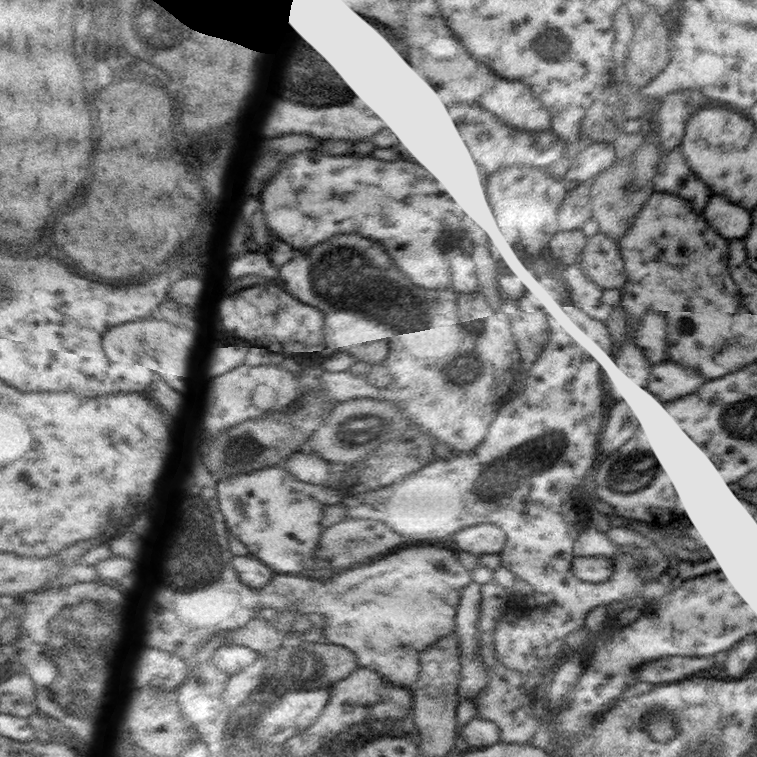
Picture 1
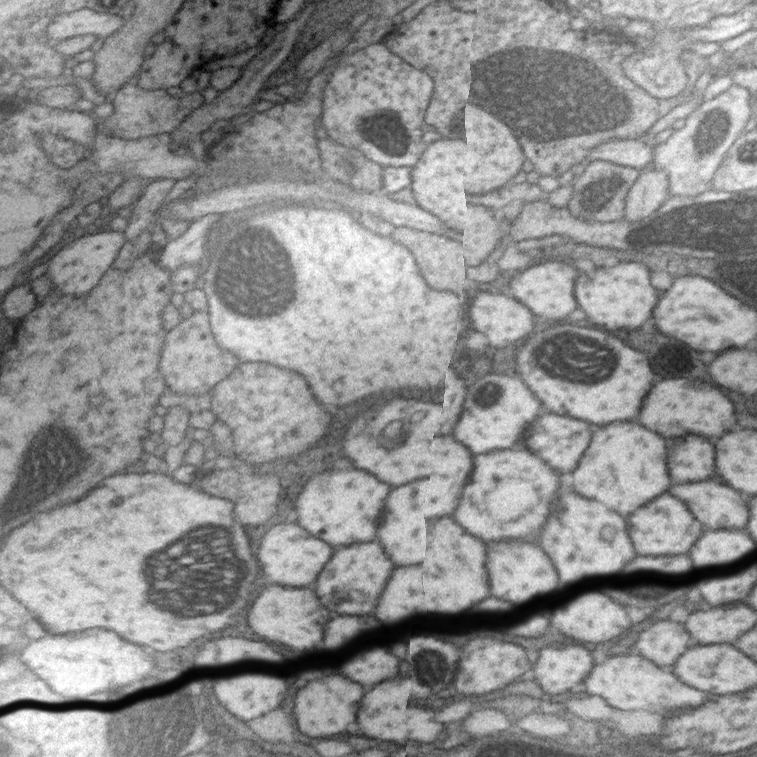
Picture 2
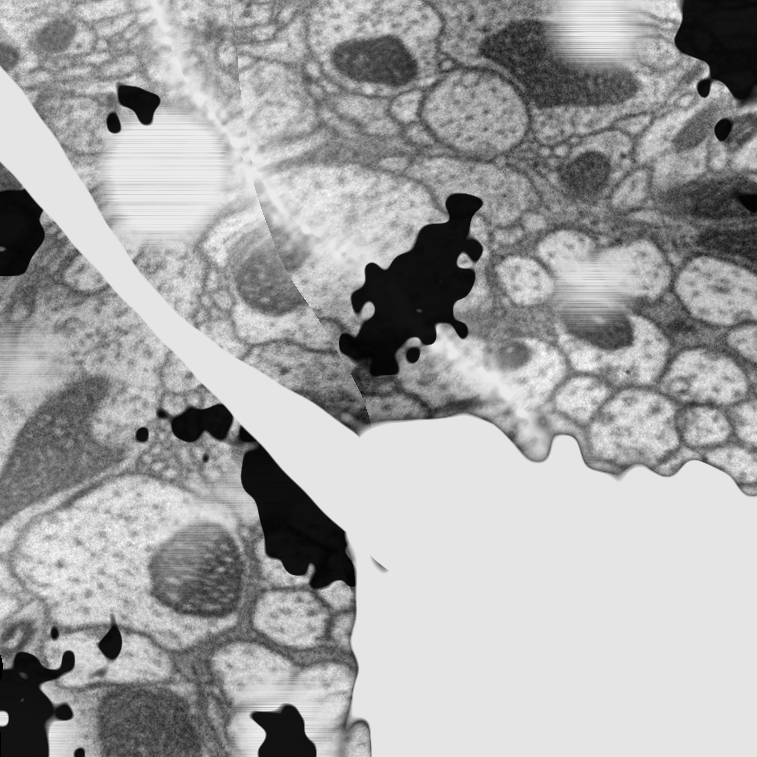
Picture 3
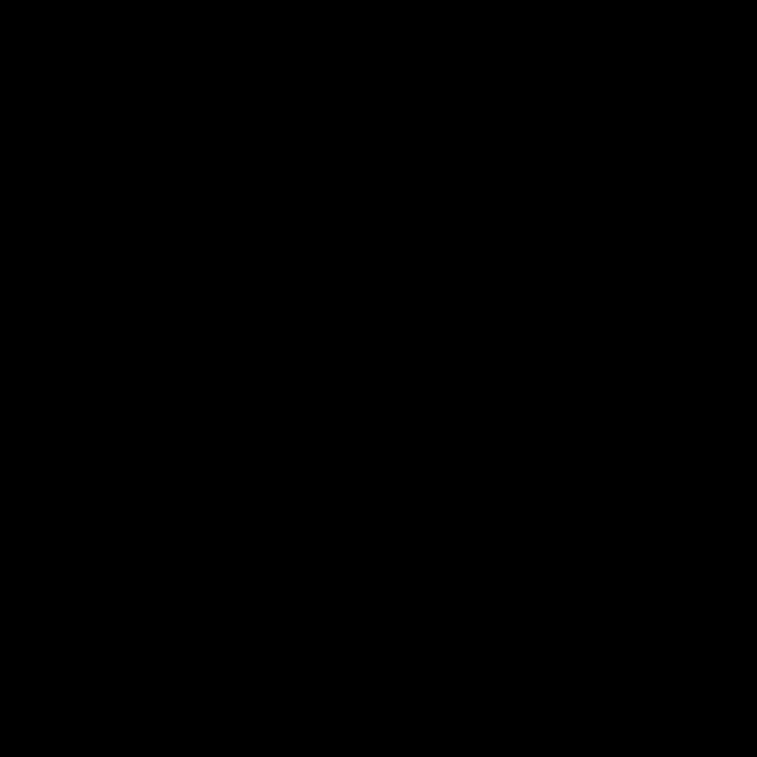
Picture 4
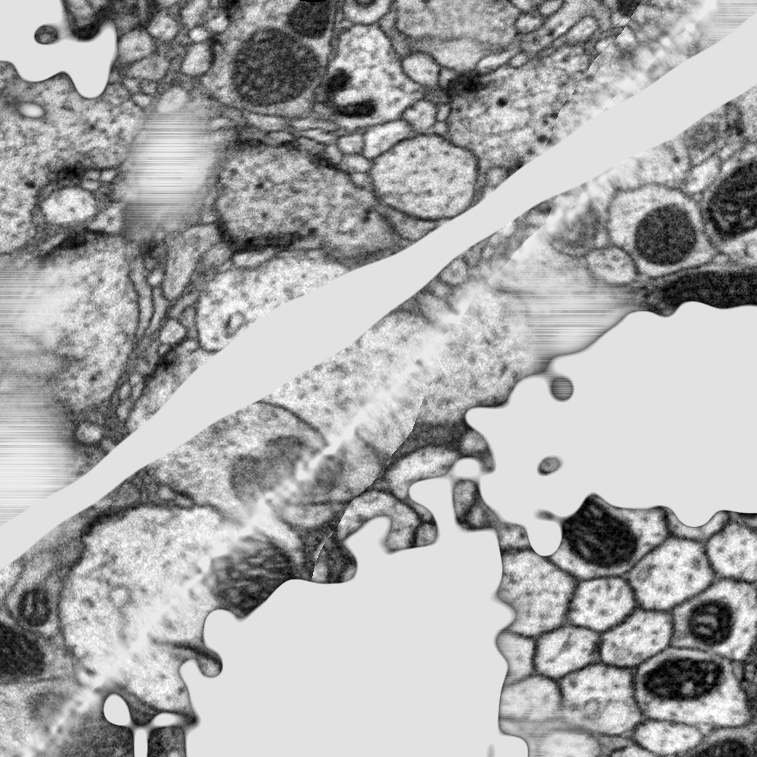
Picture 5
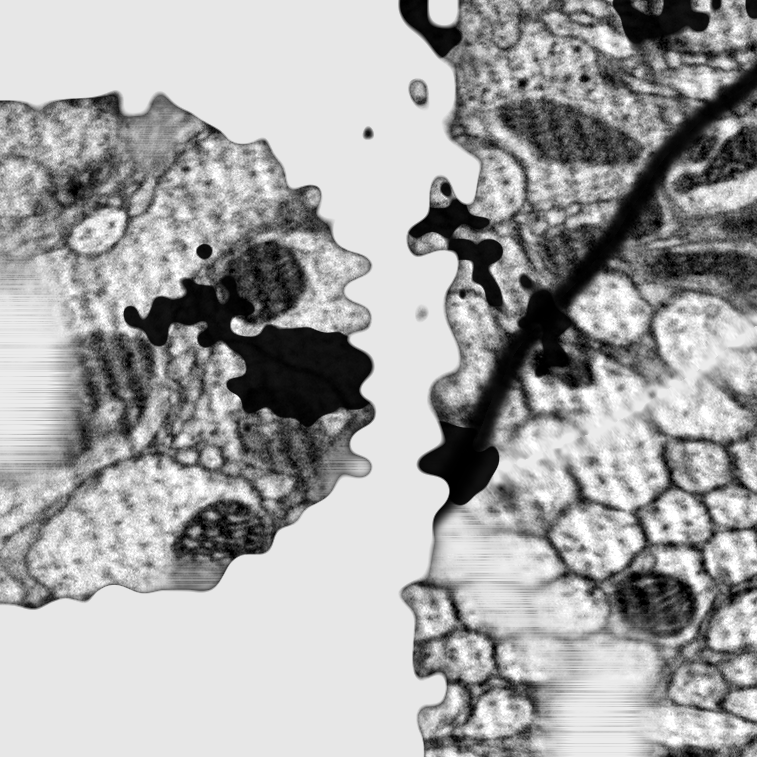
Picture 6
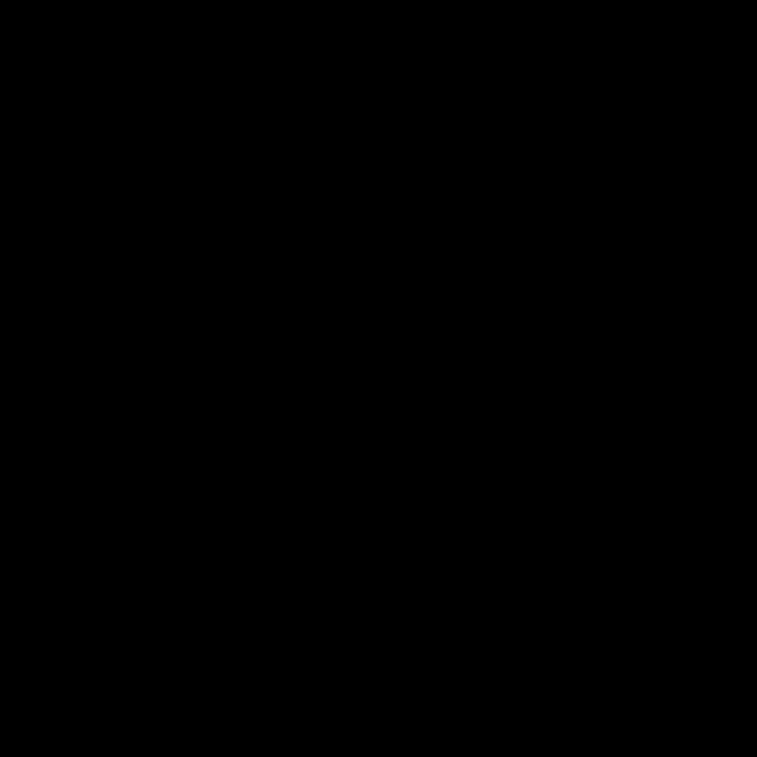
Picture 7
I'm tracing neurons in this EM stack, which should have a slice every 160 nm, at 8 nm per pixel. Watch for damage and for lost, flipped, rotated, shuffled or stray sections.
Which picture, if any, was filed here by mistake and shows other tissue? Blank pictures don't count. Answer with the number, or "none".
1

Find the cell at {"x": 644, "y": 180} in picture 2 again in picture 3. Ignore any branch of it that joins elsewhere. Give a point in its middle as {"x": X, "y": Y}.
{"x": 631, "y": 194}

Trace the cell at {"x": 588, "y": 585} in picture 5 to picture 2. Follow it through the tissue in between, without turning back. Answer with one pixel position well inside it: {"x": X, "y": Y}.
{"x": 524, "y": 573}

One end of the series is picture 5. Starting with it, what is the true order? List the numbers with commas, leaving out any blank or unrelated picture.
5, 6, 3, 2

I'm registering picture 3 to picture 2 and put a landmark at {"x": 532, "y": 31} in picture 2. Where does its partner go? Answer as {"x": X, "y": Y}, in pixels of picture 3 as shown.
{"x": 540, "y": 1}

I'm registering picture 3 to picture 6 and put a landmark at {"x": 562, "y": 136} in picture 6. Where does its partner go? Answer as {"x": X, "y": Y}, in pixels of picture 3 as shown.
{"x": 557, "y": 69}

